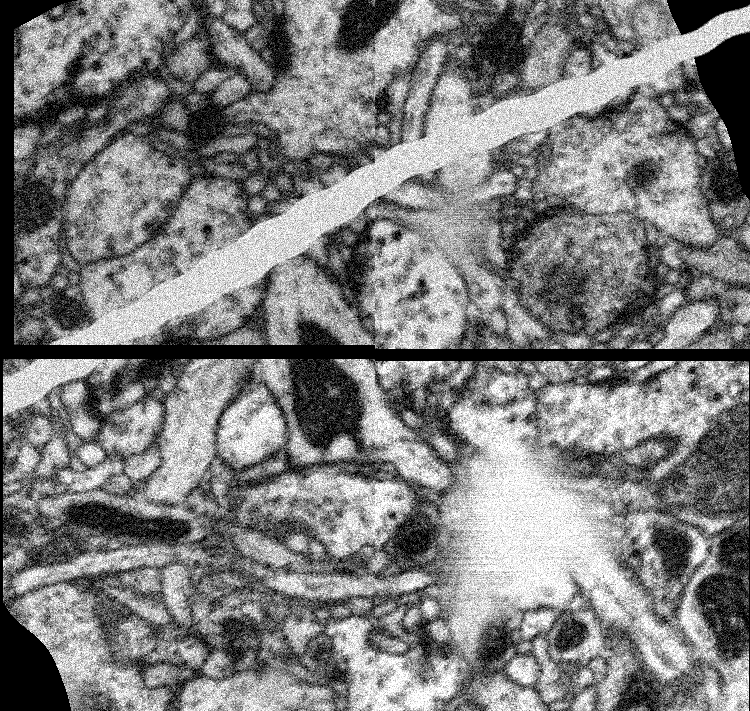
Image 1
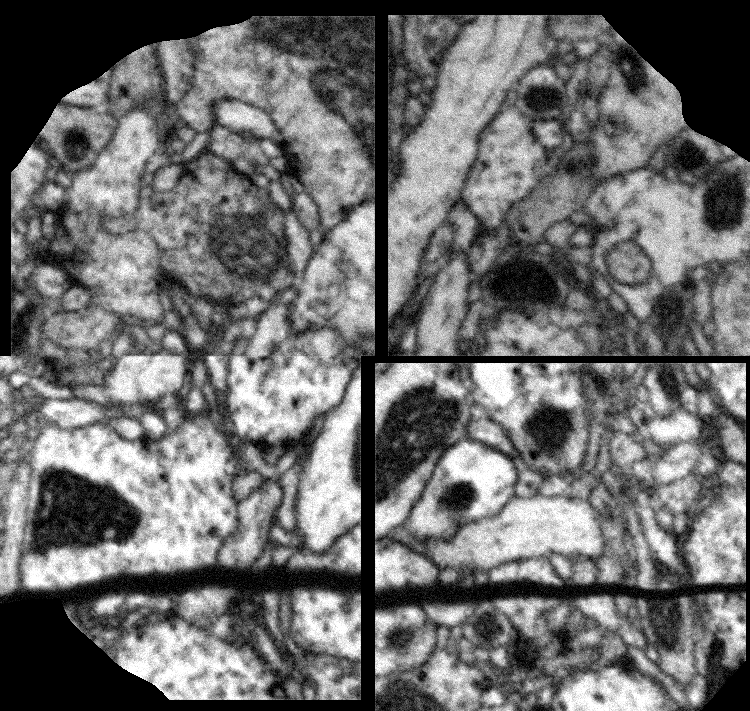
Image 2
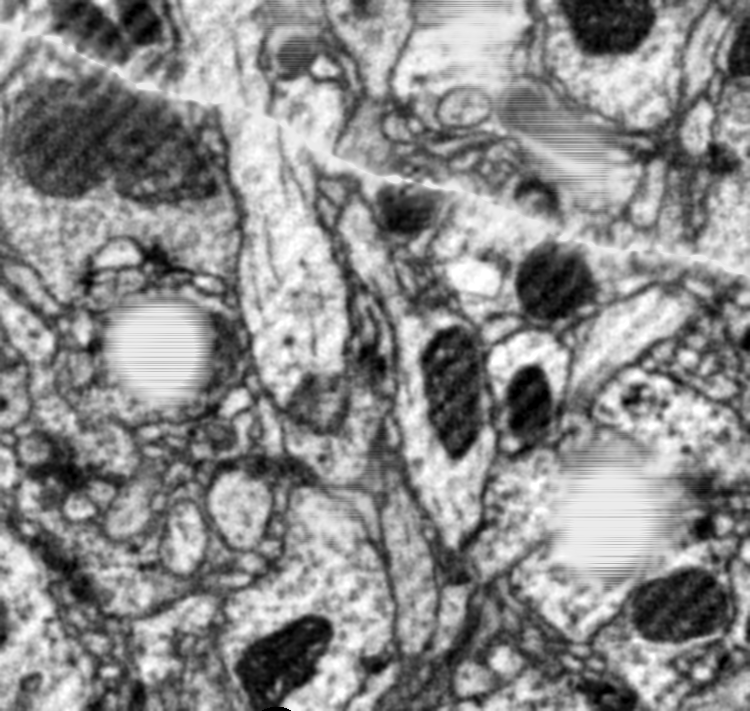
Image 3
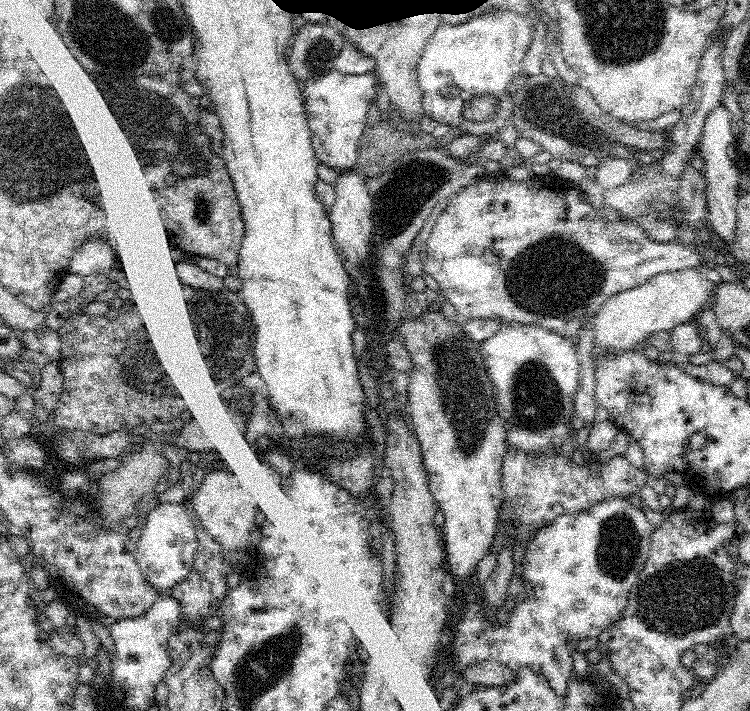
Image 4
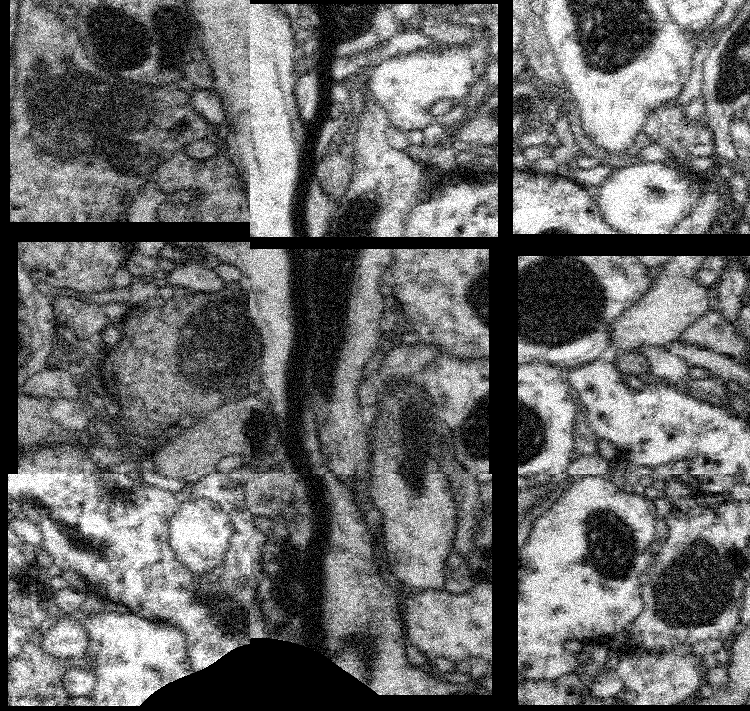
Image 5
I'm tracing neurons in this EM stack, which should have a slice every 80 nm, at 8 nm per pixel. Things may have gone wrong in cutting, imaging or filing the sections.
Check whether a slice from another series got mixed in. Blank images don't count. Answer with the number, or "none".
none

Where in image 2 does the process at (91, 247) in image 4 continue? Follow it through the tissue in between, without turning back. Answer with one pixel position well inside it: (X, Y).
(237, 116)

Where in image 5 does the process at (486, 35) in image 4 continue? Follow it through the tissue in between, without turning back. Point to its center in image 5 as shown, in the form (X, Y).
(407, 87)

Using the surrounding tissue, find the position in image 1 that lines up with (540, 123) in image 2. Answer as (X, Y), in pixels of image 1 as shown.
(543, 620)

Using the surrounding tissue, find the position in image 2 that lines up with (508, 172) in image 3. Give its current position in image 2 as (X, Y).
(616, 344)

